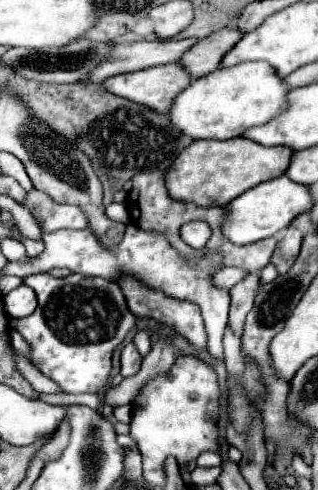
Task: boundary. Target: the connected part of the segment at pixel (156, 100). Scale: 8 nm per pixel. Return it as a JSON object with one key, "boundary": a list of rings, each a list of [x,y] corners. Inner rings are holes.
{"boundary":[[[170,63],[108,77],[104,87],[140,105],[150,105],[150,109],[158,109],[158,113],[168,113],[174,97],[186,89],[190,81],[192,77],[182,65]]]}

